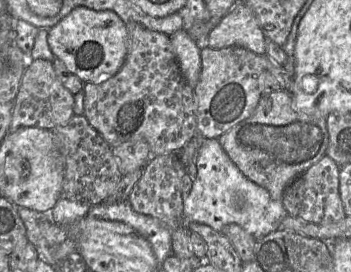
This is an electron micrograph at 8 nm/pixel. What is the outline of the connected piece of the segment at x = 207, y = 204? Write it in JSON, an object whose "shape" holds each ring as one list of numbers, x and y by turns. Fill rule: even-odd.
{"shape":[[205,138,196,160,197,175,189,195,184,199,184,217,187,222,205,224,221,232,228,224,237,224,255,239,279,229,288,215,282,200,273,200,269,192,245,177,219,143]]}

